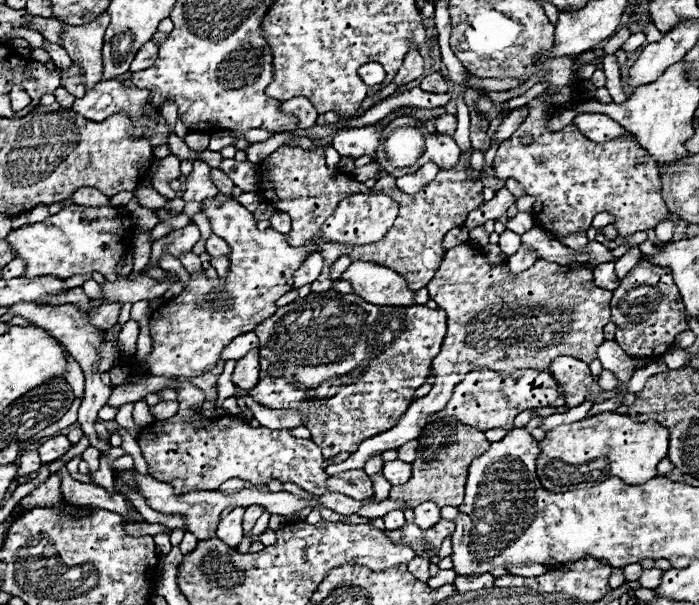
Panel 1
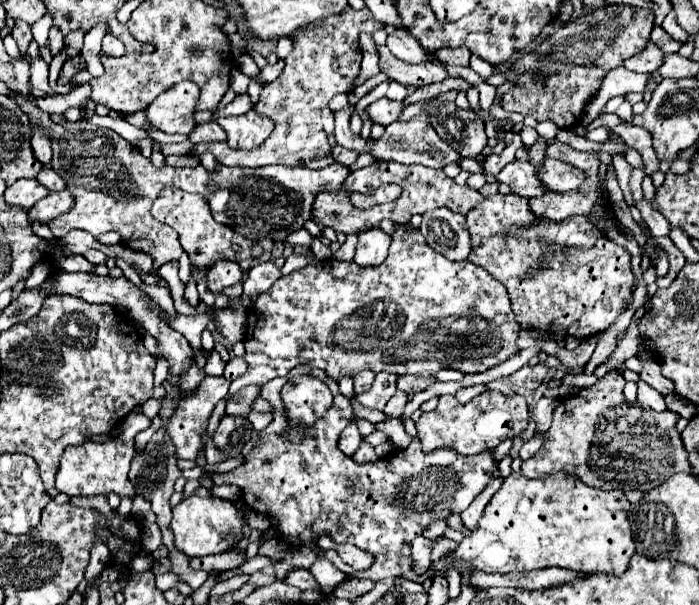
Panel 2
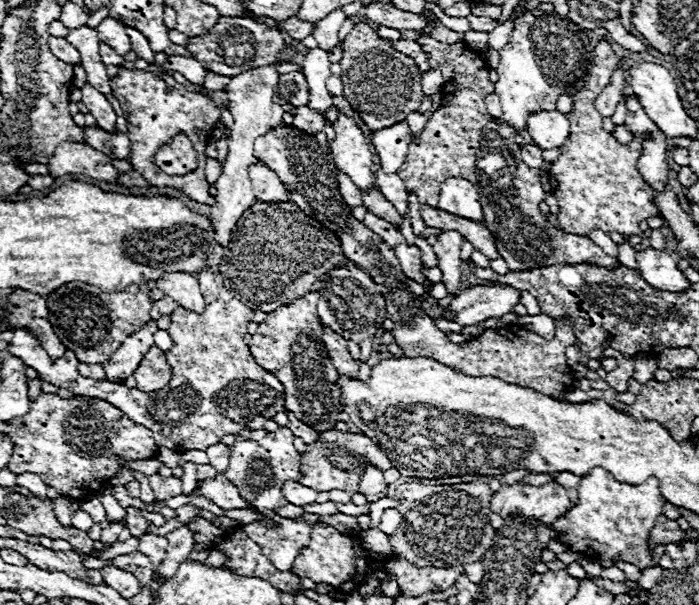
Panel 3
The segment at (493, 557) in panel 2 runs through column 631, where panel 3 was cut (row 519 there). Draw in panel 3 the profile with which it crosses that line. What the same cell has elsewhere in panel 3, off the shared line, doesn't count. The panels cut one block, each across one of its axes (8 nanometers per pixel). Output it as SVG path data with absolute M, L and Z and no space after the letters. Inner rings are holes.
M516 482L502 486L490 500L490 510L494 514L502 518L528 518L540 522L542 526L552 526L570 508L572 502L566 490L556 482L548 482L544 486Z

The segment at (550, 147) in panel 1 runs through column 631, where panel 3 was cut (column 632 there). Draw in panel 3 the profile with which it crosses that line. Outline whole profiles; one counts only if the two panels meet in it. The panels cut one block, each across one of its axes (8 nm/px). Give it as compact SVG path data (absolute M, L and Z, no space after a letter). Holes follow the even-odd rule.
M600 40L594 48L594 60L592 68L588 70L586 84L572 96L574 110L566 114L570 120L570 136L566 144L558 148L560 156L548 170L548 180L558 200L558 228L576 236L588 236L592 230L632 236L640 234L642 220L660 216L658 206L652 202L652 188L636 170L636 160L642 154L644 134L636 134L630 144L620 144L602 128L604 118L592 104L592 100L610 84L610 74L614 72L616 64L618 58L610 42Z

